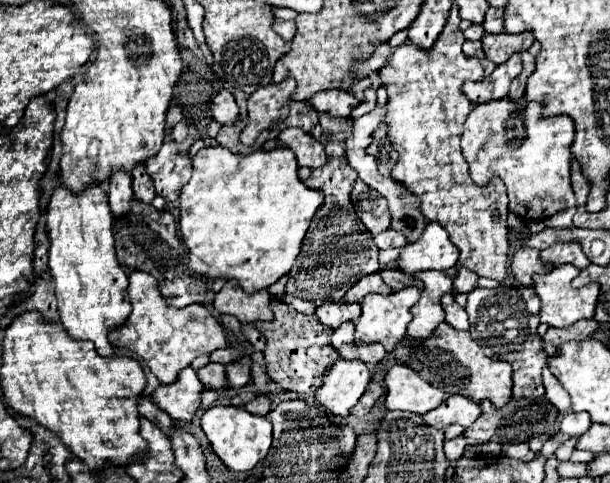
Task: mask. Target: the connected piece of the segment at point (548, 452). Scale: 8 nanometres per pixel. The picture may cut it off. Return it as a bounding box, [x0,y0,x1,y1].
[540,434,568,458]

